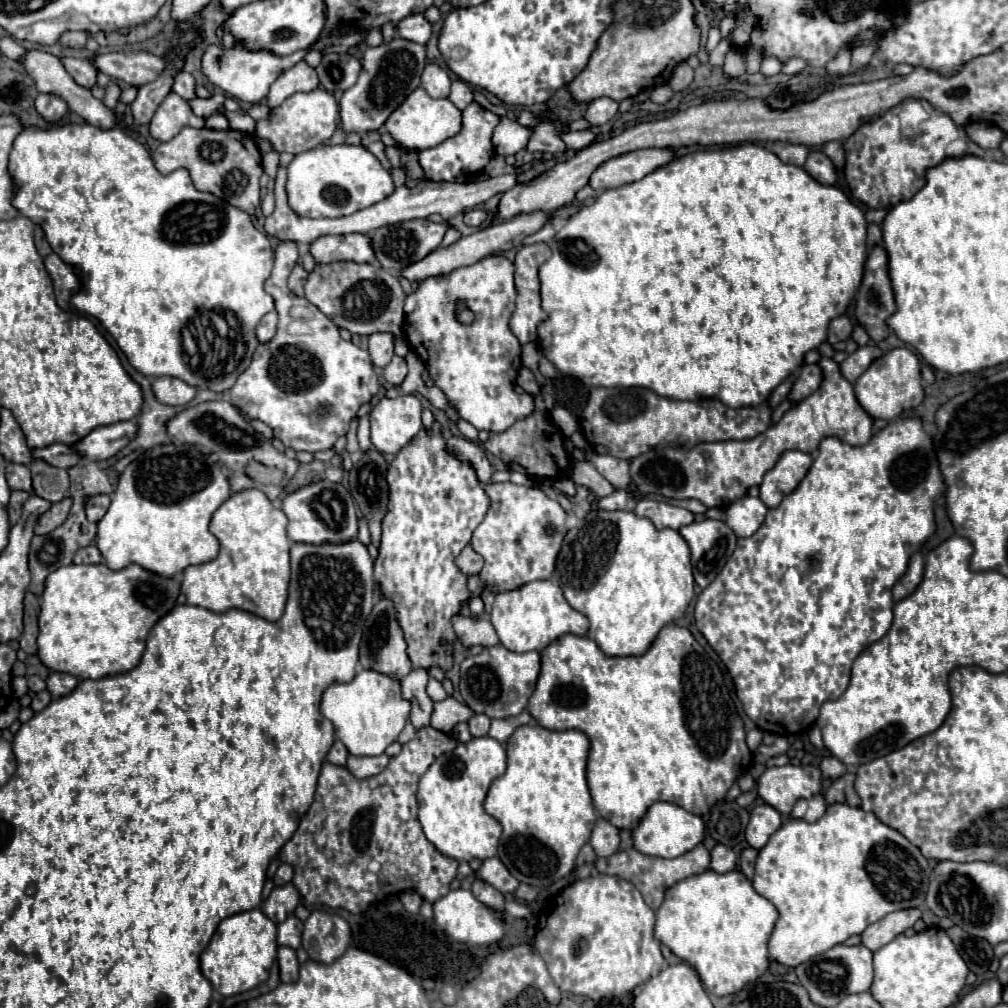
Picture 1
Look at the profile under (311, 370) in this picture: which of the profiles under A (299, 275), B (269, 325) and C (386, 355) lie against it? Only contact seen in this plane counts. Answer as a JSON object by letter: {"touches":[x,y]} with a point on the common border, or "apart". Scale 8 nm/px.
{"A":{"touches":[289,288]},"B":{"touches":[276,329]},"C":{"touches":[371,360]}}

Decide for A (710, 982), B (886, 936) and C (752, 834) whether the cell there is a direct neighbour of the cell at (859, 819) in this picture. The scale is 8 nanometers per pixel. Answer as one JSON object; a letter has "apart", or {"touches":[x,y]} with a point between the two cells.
{"A":{"touches":[775,909]},"B":{"touches":[889,913]},"C":{"touches":[772,835]}}

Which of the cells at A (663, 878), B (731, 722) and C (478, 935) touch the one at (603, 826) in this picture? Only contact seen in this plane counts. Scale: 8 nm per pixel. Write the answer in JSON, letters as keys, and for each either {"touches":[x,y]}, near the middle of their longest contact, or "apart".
{"A":{"touches":[607,855]},"B":{"touches":[609,822]},"C":"apart"}

